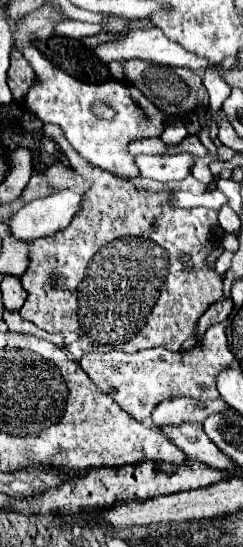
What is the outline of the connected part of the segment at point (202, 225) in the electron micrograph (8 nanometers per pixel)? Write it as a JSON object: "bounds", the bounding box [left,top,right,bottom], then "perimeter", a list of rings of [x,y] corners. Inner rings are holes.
{"bounds":[19,125,221,359],"perimeter":[[[43,125],[43,133],[61,145],[71,167],[91,181],[91,189],[85,193],[81,211],[73,217],[73,223],[67,229],[57,231],[53,237],[29,243],[29,267],[19,277],[27,291],[27,301],[19,315],[47,333],[63,335],[67,349],[75,359],[85,353],[107,353],[119,345],[127,353],[139,353],[149,347],[181,351],[183,341],[193,337],[197,319],[211,303],[221,299],[221,277],[213,271],[213,267],[205,265],[205,257],[215,245],[211,229],[217,225],[217,209],[175,209],[169,205],[173,193],[137,189],[131,181],[117,179],[117,175],[109,175],[107,171],[85,163],[85,159],[81,159],[69,143],[65,143],[59,127]],[[181,253],[187,253],[193,263],[197,263],[197,271],[193,271],[193,275],[181,267]],[[51,273],[63,273],[63,283],[59,287],[49,285]]]}

